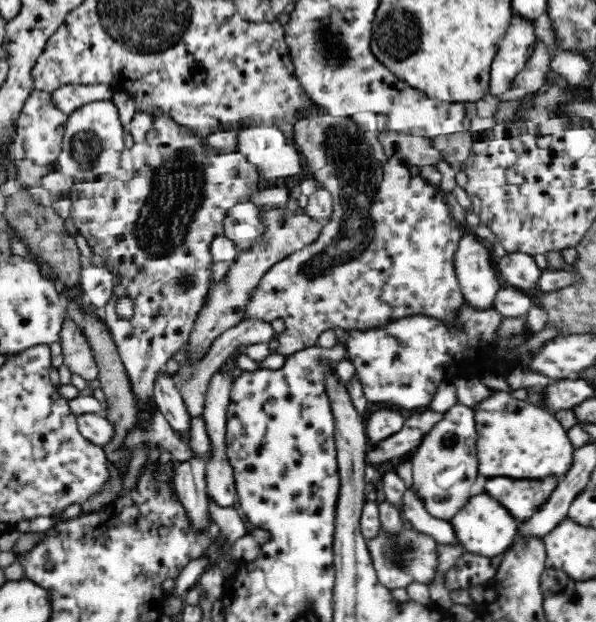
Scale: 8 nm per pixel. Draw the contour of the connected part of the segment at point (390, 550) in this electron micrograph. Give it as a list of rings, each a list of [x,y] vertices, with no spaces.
[[[415,526],[402,527],[398,532],[387,532],[379,528],[377,535],[366,539],[367,550],[372,559],[378,580],[390,590],[409,587],[411,583],[431,584],[437,579],[439,567],[438,542],[419,531]]]

